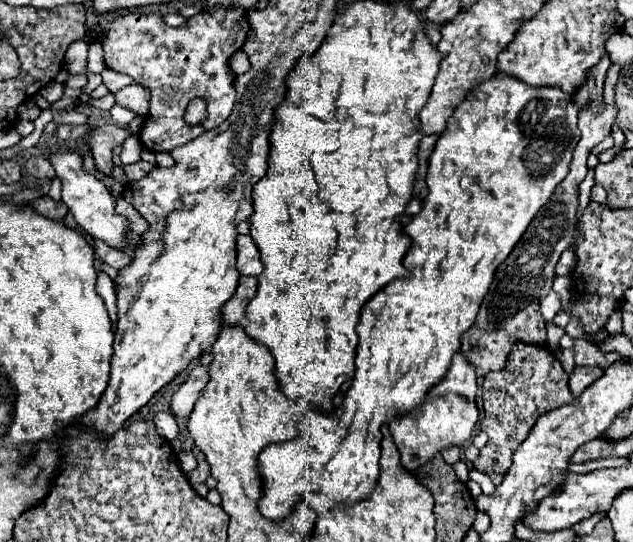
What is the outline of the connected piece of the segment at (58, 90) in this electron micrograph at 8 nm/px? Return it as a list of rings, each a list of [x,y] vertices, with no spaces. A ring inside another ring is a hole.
[[[51,82],[50,84],[43,87],[39,92],[42,97],[44,97],[48,102],[55,103],[64,94],[64,85],[56,82]]]

